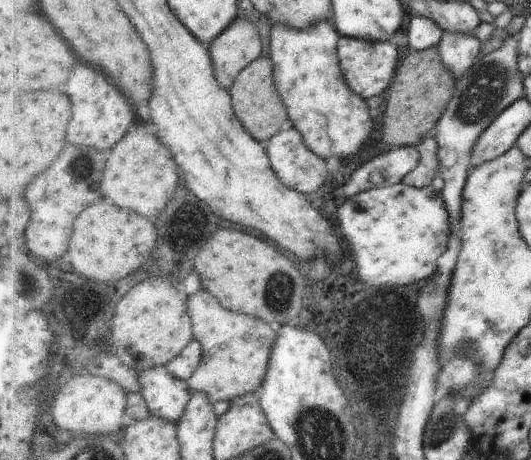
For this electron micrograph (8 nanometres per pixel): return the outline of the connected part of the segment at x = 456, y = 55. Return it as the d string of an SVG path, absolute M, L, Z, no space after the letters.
M446 32L443 39L442 52L444 63L452 69L455 73L455 79L458 81L474 65L476 57L481 56L482 46L481 42L473 34Z

